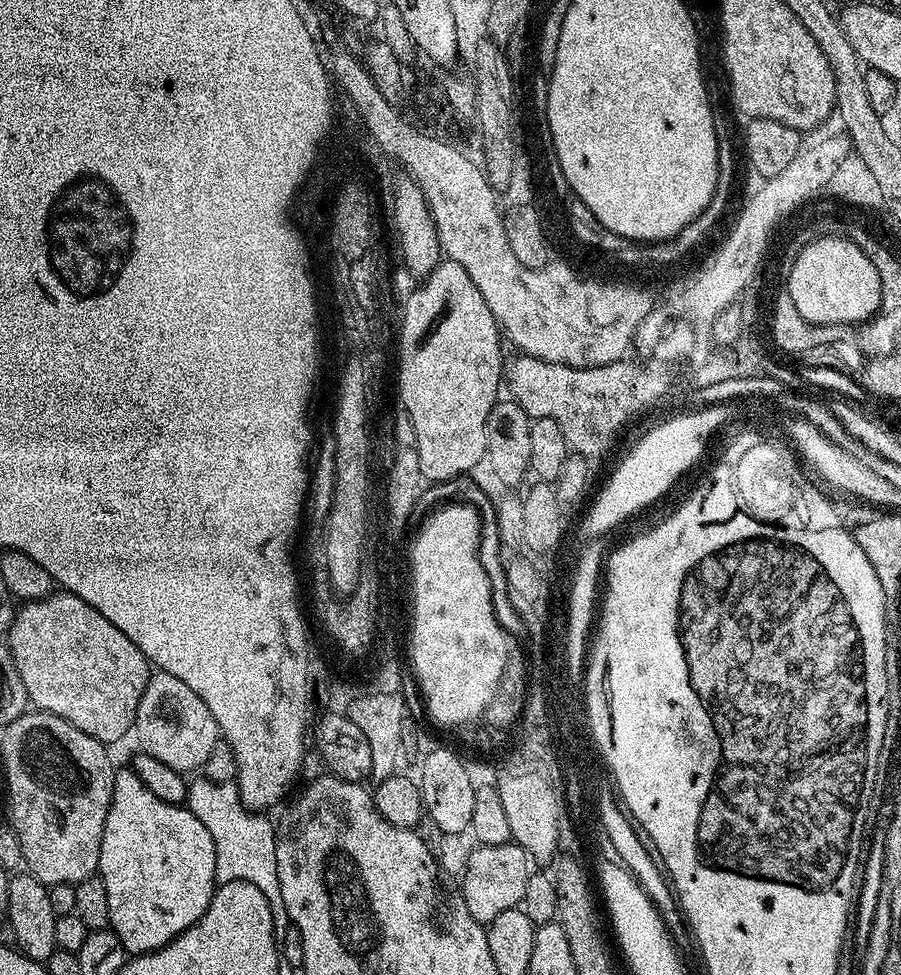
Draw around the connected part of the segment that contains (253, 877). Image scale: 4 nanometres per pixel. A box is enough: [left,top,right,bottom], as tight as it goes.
[186,778,290,938]

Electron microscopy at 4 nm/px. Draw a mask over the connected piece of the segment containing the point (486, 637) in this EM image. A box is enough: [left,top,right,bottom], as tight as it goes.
[410,504,509,725]

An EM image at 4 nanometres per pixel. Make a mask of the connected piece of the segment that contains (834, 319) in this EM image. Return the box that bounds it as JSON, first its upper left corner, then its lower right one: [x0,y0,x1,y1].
[786,235,881,325]

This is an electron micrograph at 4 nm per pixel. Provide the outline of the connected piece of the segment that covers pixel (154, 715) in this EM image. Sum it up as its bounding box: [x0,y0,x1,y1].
[135,670,221,774]

